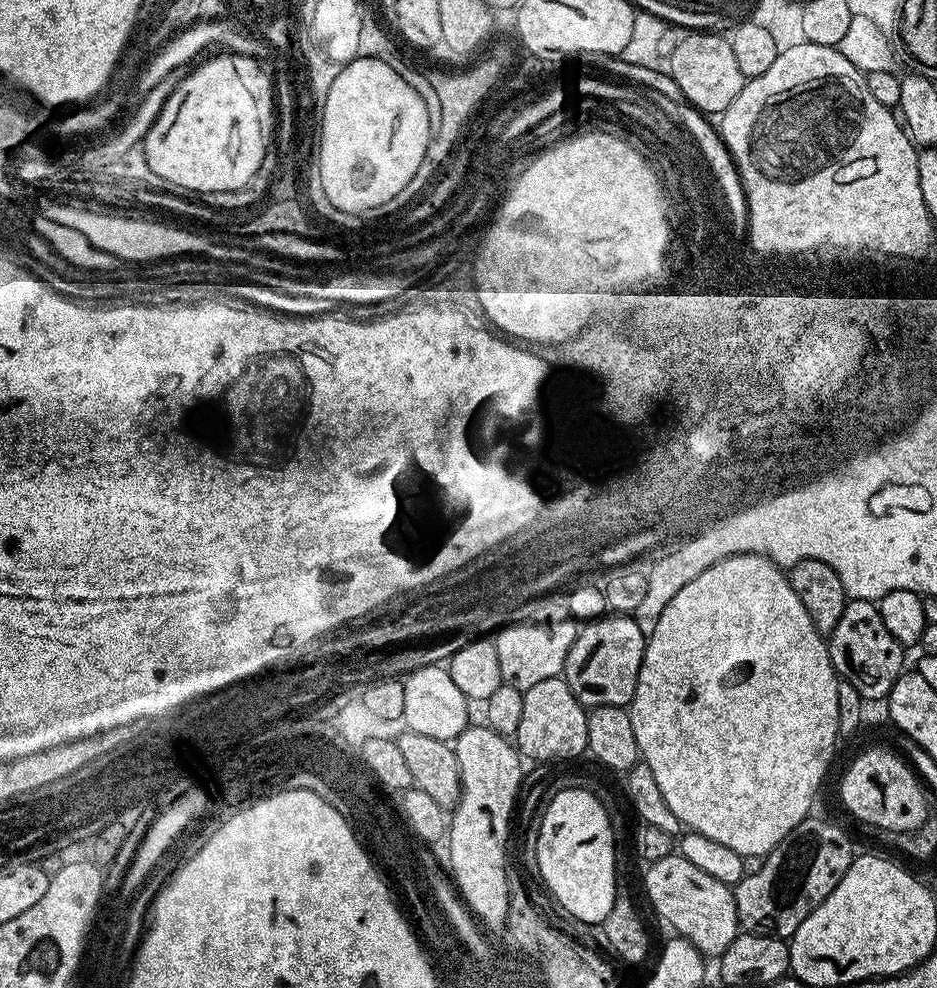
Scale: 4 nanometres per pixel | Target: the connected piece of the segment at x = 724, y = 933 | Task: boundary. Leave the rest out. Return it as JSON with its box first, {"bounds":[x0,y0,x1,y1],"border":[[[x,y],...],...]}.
{"bounds":[643,854,742,958],"border":[[[679,854],[662,858],[658,862],[647,865],[643,870],[645,871],[644,892],[648,895],[653,910],[676,931],[673,933],[677,937],[690,941],[701,956],[719,958],[730,946],[730,942],[734,942],[734,938],[740,935],[742,929],[736,909],[736,893],[729,885],[718,882],[718,878],[710,878],[710,874],[698,870],[694,862],[686,862],[686,858]]]}

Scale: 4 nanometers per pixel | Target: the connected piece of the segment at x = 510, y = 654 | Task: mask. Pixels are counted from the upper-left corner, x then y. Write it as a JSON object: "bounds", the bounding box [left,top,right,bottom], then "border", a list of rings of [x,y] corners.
{"bounds":[494,614,578,689],"border":[[[561,614],[557,620],[532,620],[529,624],[509,623],[495,633],[494,643],[498,650],[498,670],[502,670],[504,683],[518,689],[526,689],[545,678],[554,678],[564,671],[564,663],[570,654],[570,646],[574,646],[578,631],[577,621],[567,614]]]}

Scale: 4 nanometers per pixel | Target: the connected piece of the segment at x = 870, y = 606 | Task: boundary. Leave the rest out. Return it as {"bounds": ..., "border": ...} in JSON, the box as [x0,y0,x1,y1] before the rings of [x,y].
{"bounds":[827,599,906,701],"border":[[[849,599],[842,618],[838,620],[838,626],[834,626],[827,642],[836,675],[843,683],[854,686],[854,690],[858,690],[865,701],[883,701],[887,698],[905,667],[906,648],[896,641],[890,630],[886,630],[886,622],[882,622],[879,607],[873,601]]]}

